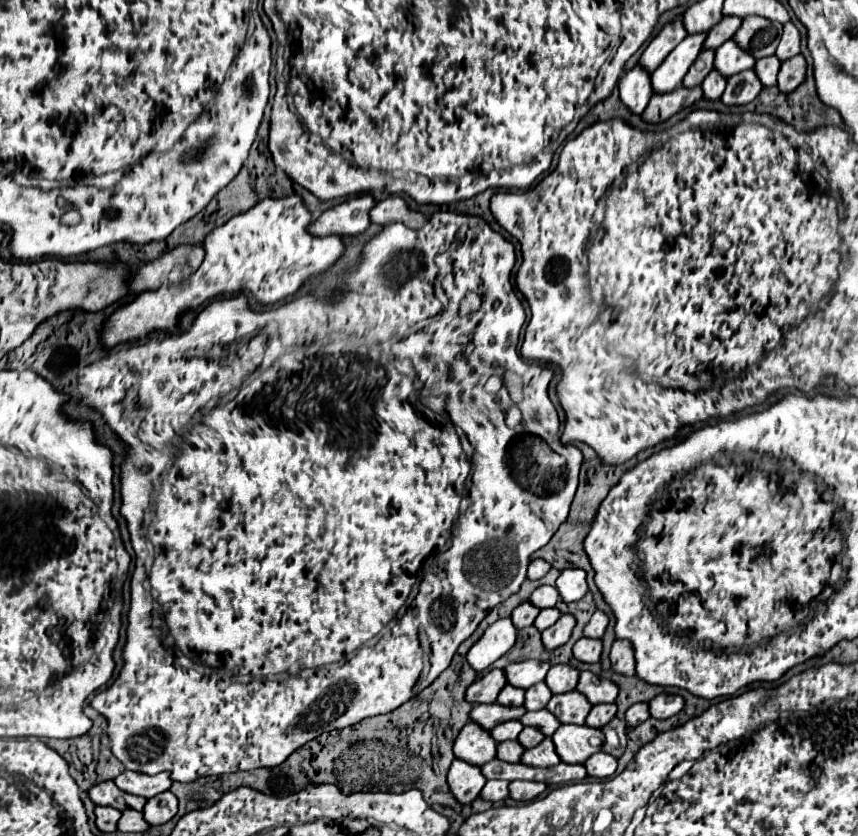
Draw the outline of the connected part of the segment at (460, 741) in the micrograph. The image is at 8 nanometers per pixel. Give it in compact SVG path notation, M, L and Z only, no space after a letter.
M470 721L462 727L460 735L454 741L454 755L472 765L484 765L496 757L498 743L492 739L490 731Z

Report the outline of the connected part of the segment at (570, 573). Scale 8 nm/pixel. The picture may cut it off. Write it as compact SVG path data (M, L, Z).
M564 569L556 581L556 589L562 597L562 601L572 603L580 601L588 593L588 581L586 581L586 571L584 569Z

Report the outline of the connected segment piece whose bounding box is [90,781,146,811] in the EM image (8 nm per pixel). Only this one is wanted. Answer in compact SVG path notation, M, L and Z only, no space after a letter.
M104 781L100 785L94 785L90 789L90 799L96 803L96 805L110 805L110 807L116 807L118 811L124 811L124 809L136 809L136 811L142 811L146 799L144 797L138 797L138 795L130 795L130 793L124 793L120 791L114 781Z

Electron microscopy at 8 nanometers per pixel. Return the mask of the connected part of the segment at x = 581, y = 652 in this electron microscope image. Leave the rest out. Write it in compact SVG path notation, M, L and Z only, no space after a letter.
M582 637L574 645L574 657L586 663L598 663L602 655L602 641L592 639L592 637Z

